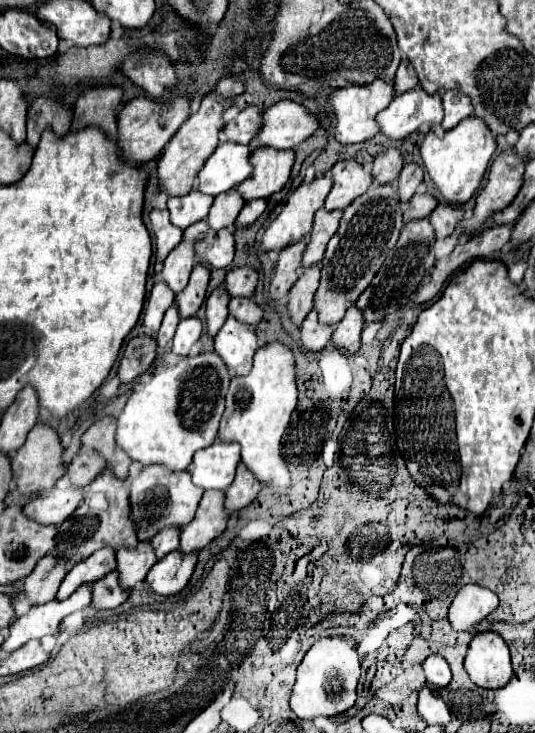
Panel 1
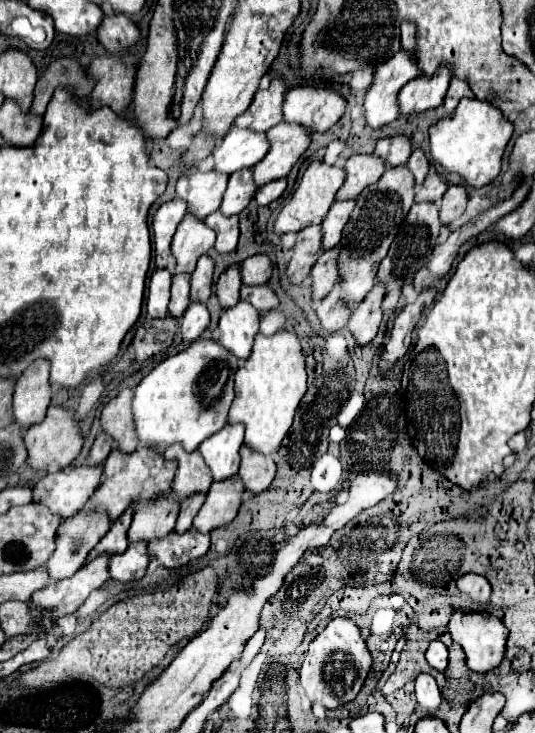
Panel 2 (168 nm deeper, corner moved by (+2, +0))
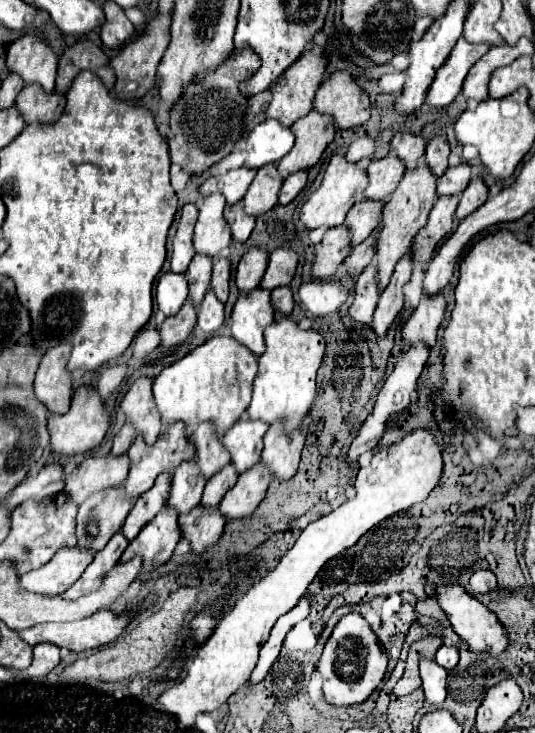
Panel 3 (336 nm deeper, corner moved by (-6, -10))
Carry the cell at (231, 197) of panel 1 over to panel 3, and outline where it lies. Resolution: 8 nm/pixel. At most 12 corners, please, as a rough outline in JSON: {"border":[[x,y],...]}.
{"border":[[277,162],[257,170],[243,202],[245,212],[269,212],[283,186]]}

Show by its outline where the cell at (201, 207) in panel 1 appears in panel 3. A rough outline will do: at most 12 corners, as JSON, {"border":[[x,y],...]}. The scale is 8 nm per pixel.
{"border":[[255,168],[229,170],[223,176],[205,180],[203,196],[221,192],[227,204],[245,196],[255,178]]}

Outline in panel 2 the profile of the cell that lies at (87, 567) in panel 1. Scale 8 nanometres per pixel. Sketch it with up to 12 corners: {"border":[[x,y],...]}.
{"border":[[127,510],[115,526],[89,552],[95,556],[123,554],[127,544],[133,510]]}

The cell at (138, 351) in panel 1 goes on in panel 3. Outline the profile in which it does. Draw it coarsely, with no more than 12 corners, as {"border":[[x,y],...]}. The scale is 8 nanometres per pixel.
{"border":[[187,300],[159,328],[161,344],[183,342],[197,322],[195,306]]}

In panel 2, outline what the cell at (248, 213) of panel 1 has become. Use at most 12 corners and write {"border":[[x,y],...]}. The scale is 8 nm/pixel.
{"border":[[287,180],[261,186],[255,194],[259,206],[267,206],[283,194]]}

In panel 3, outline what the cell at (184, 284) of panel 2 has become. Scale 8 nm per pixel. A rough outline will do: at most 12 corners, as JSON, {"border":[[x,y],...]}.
{"border":[[195,254],[189,264],[189,300],[199,308],[213,272],[213,258]]}

